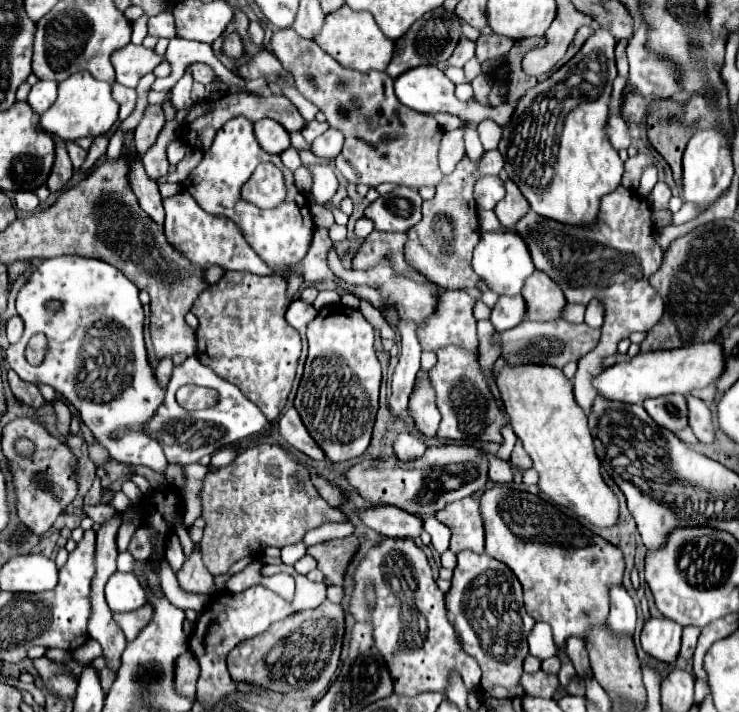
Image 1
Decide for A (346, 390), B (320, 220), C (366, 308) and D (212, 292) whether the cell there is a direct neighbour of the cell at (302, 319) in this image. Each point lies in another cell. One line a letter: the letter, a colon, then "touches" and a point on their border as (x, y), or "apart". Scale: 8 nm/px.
A: touches (311, 319)
B: apart
C: apart
D: touches (287, 320)

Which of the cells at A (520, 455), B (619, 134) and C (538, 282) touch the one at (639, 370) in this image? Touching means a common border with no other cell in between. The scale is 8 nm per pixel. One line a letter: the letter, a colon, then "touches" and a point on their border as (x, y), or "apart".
A: apart
B: apart
C: apart

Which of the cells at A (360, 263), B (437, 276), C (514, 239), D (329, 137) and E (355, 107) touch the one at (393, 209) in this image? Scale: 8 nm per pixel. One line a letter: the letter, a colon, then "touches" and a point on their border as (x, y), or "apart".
A: touches (390, 231)
B: touches (420, 218)
C: apart
D: apart
E: touches (408, 187)

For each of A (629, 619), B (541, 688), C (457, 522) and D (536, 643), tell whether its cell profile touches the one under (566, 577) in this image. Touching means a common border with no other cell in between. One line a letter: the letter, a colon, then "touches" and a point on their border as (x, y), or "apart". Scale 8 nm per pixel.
A: touches (609, 599)
B: touches (559, 681)
C: touches (482, 523)
D: touches (551, 634)

